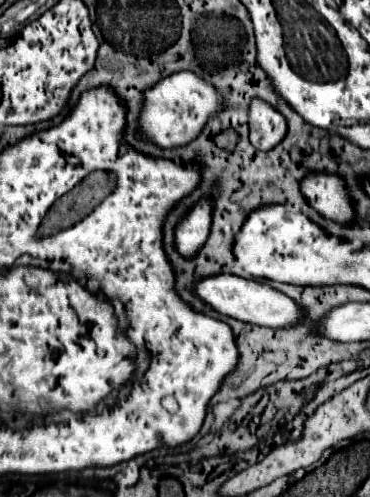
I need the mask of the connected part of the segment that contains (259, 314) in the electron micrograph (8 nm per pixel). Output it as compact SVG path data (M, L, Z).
M211 275L203 277L199 283L193 285L193 293L205 301L213 311L233 317L243 323L253 323L253 325L265 325L265 327L285 327L285 325L295 325L303 311L299 305L295 305L287 295L275 291L273 287L265 283L257 283L251 279L243 279L237 275Z

